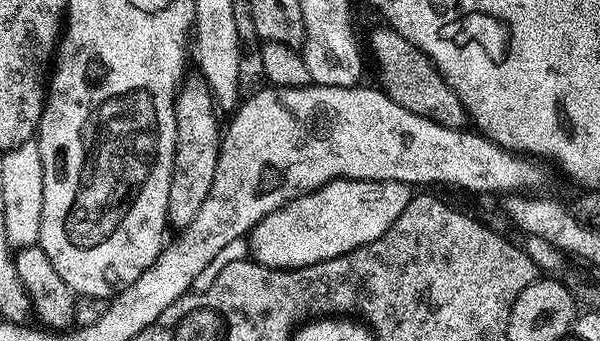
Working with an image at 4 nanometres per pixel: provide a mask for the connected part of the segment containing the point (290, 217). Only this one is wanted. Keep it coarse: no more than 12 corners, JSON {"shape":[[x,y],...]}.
{"shape":[[333,180],[265,216],[253,259],[285,270],[380,238],[411,185]]}

